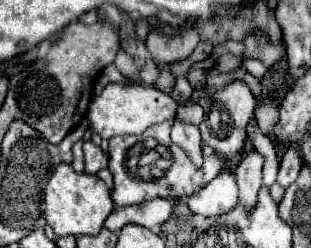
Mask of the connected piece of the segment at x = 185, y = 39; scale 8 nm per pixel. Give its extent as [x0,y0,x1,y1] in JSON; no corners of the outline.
[146,29,200,63]

